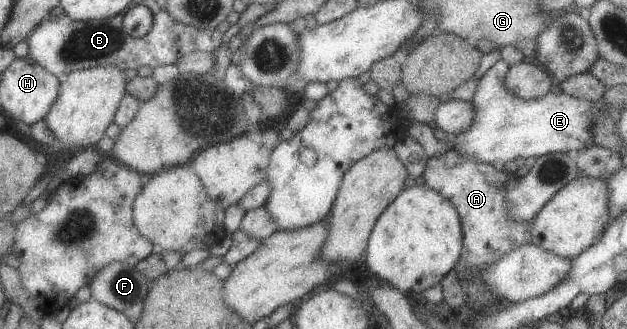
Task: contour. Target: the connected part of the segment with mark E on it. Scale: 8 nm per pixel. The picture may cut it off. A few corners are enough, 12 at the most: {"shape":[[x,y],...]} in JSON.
{"shape":[[500,58],[452,150],[492,165],[593,145],[593,112],[564,92],[523,100]]}

